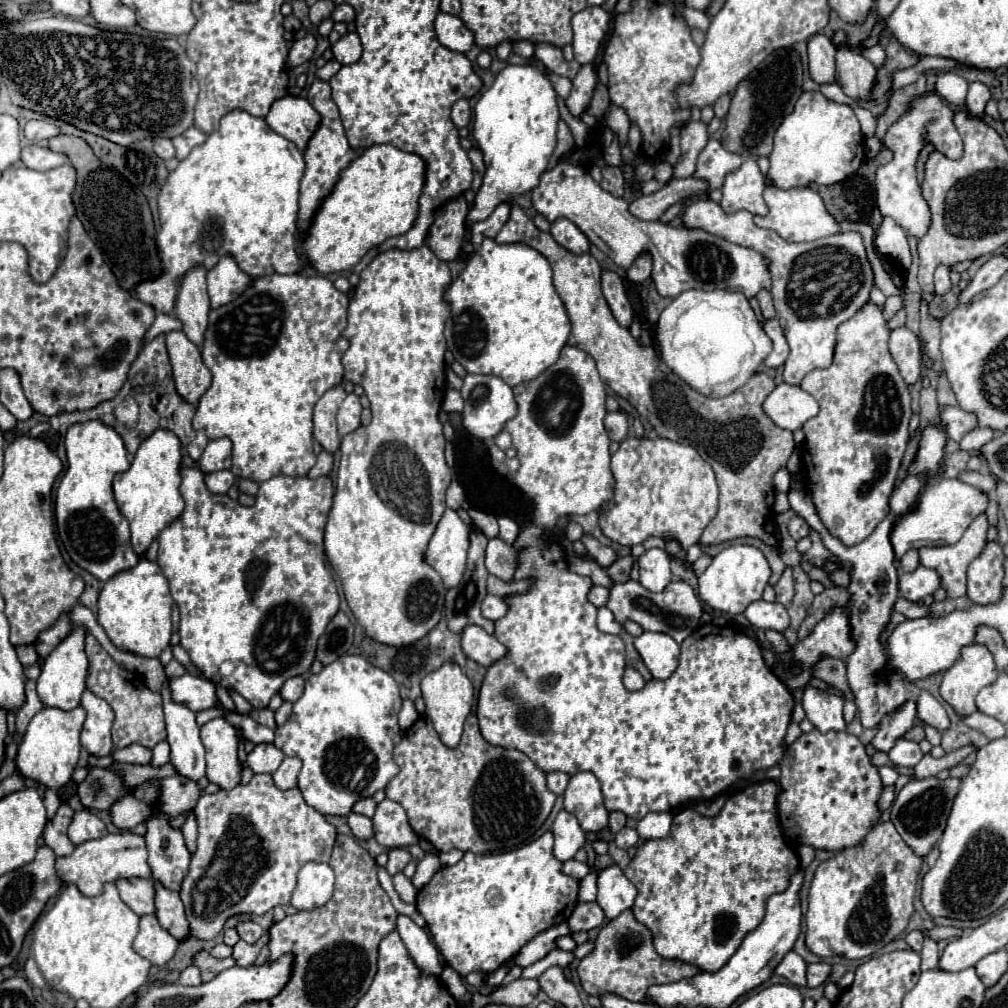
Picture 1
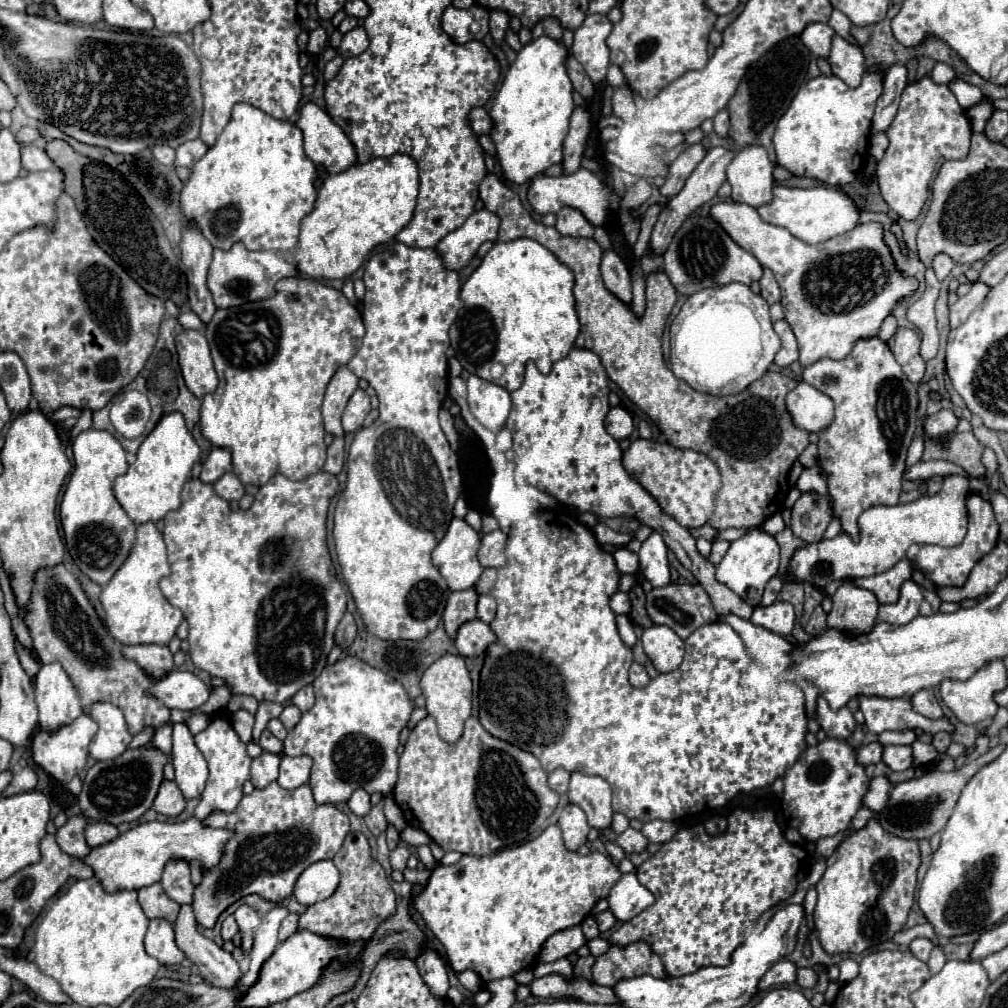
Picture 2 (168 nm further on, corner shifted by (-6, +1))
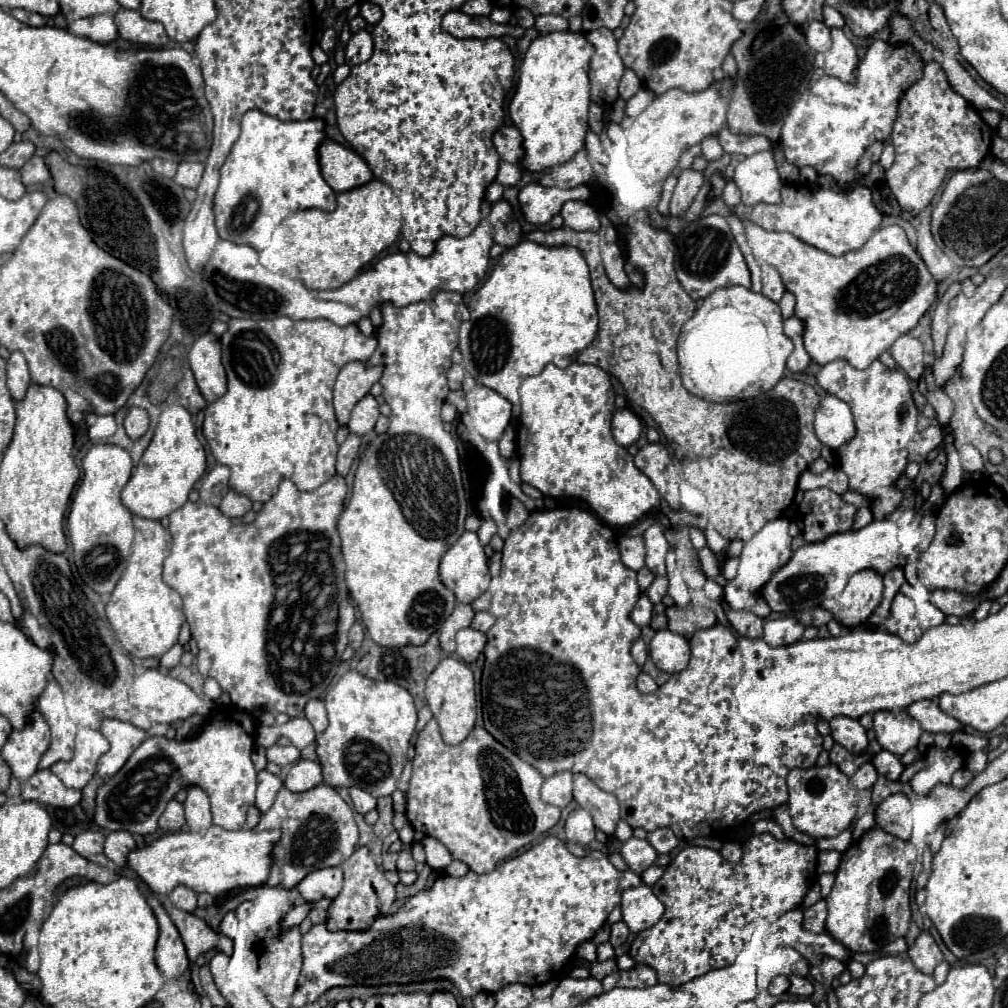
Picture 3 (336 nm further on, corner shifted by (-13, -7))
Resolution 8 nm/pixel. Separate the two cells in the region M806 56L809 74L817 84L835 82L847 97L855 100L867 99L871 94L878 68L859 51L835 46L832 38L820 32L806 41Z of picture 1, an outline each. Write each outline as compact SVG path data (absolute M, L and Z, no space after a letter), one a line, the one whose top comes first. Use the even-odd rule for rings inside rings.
M816 33L806 41L807 67L817 84L835 81L835 56L838 46L824 33Z
M837 48L835 56L835 83L851 99L867 99L875 85L878 68L851 48Z

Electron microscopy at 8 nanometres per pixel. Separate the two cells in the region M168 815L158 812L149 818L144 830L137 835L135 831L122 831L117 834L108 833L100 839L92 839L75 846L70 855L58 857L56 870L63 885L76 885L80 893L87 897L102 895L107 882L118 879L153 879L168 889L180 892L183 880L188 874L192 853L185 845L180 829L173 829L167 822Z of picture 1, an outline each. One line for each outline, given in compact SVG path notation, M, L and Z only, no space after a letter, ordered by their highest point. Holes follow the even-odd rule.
M158 812L158 815L149 818L144 825L143 834L148 849L148 863L152 869L153 882L159 883L168 891L180 892L183 880L188 874L192 853L185 845L180 829L173 829L167 822L168 815Z
M122 831L108 833L100 839L92 839L75 846L70 855L58 857L56 870L63 885L76 885L80 893L87 897L102 895L107 882L118 879L151 879L152 869L148 863L148 849L143 832Z

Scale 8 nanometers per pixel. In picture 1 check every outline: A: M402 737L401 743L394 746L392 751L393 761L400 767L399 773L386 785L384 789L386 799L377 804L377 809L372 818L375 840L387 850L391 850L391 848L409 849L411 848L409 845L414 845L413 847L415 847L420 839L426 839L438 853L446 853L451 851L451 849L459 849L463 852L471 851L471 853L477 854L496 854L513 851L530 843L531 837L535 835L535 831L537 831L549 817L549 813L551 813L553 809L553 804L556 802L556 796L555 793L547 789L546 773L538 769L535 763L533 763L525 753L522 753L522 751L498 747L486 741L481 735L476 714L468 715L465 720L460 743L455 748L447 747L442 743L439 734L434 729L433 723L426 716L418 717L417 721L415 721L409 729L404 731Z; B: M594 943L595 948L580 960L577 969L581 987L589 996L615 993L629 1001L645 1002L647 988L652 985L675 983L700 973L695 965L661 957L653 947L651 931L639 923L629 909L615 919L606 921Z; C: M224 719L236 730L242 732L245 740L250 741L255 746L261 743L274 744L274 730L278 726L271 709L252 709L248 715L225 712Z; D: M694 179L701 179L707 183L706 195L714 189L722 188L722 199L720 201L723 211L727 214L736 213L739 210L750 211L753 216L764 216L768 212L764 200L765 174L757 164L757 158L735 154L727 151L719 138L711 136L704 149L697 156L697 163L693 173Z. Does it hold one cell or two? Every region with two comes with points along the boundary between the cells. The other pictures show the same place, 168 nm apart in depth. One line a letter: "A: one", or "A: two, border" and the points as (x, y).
A: two, border (386, 798), (394, 800), (403, 809), (408, 824), (420, 838)
B: one
C: two, border (247, 716), (260, 724), (273, 730)
D: two, border (744, 157), (740, 164), (724, 177), (722, 187)

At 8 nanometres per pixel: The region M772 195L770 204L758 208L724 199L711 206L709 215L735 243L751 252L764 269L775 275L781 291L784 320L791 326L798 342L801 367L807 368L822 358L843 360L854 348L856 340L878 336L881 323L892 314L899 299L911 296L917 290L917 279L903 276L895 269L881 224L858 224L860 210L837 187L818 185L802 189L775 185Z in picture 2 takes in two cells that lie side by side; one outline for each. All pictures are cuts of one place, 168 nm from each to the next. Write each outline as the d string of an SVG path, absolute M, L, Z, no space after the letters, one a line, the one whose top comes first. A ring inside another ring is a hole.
M775 185L772 189L773 198L770 204L763 204L756 208L763 221L786 228L791 235L807 244L820 244L834 236L850 232L858 226L860 210L840 189L818 185L807 189Z
M724 199L711 206L711 219L721 226L741 248L751 252L764 269L771 270L781 291L780 304L784 320L789 323L798 342L798 361L801 367L828 358L843 360L854 348L856 340L878 336L881 323L901 298L911 296L917 290L916 278L906 277L895 269L895 261L883 238L883 228L877 222L858 224L850 232L834 236L820 244L807 244L791 235L786 228L769 224L749 204Z

